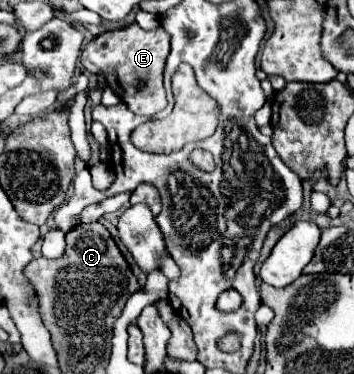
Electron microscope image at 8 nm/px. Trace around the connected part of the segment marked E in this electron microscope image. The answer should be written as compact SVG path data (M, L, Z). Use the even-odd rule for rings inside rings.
M132 24L128 28L106 32L106 34L94 38L84 48L84 52L80 56L80 62L88 72L102 72L108 80L108 86L118 94L120 100L124 100L128 104L128 108L132 112L142 114L142 116L154 116L162 108L166 108L166 94L164 94L164 86L162 86L162 70L164 70L168 50L170 50L170 38L168 38L168 34L164 34L162 28L146 32L138 24Z

